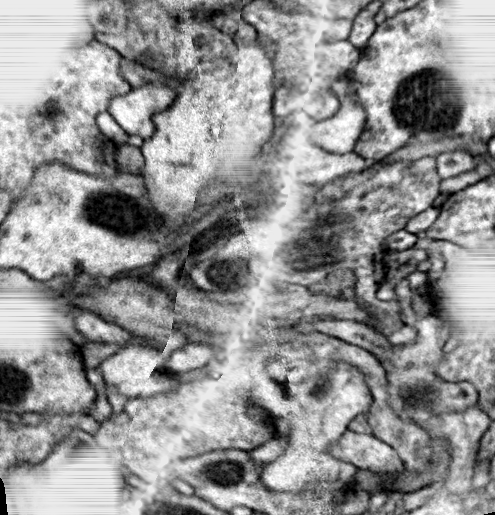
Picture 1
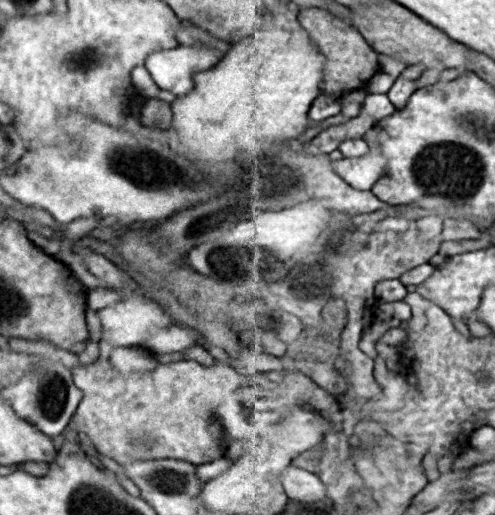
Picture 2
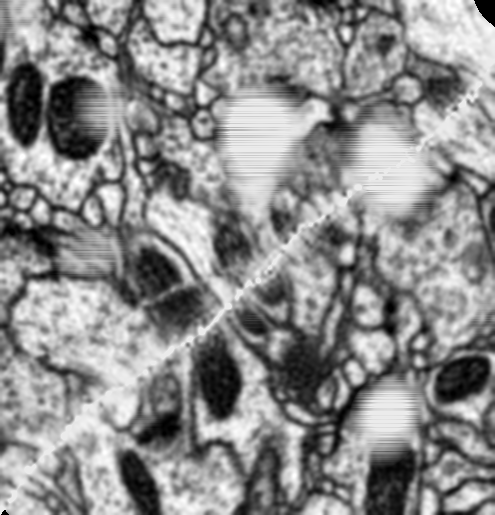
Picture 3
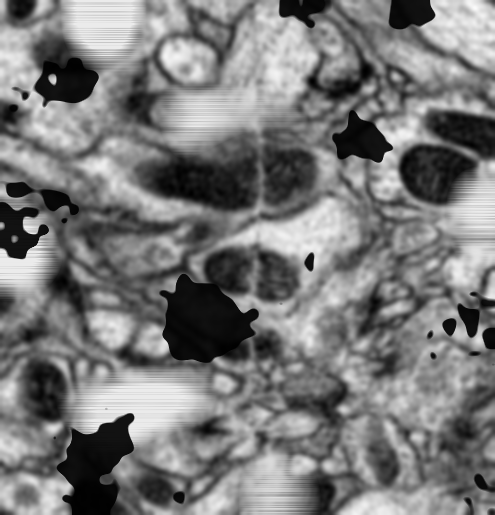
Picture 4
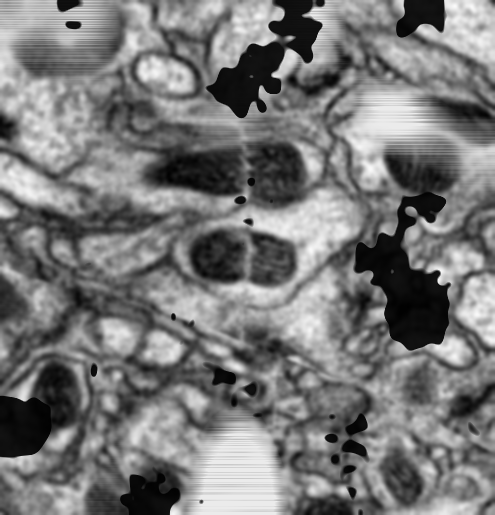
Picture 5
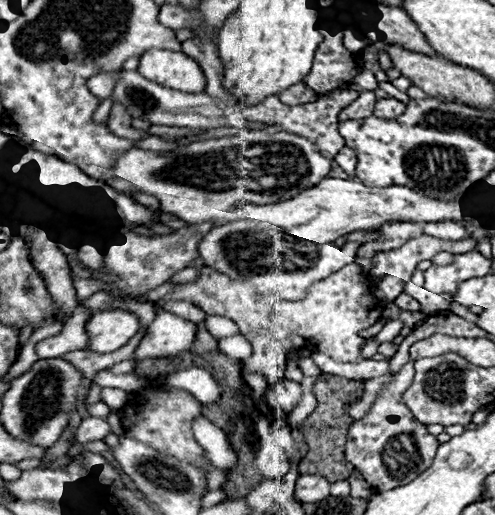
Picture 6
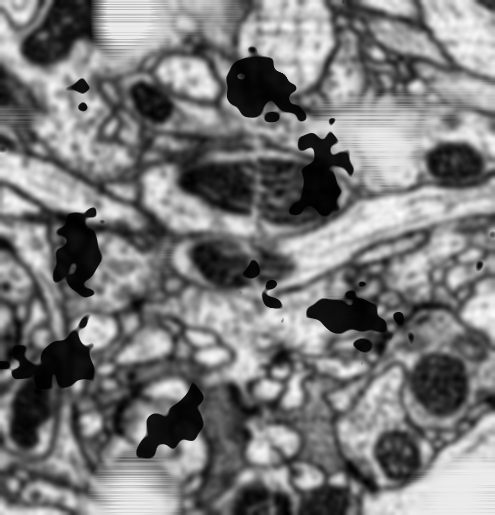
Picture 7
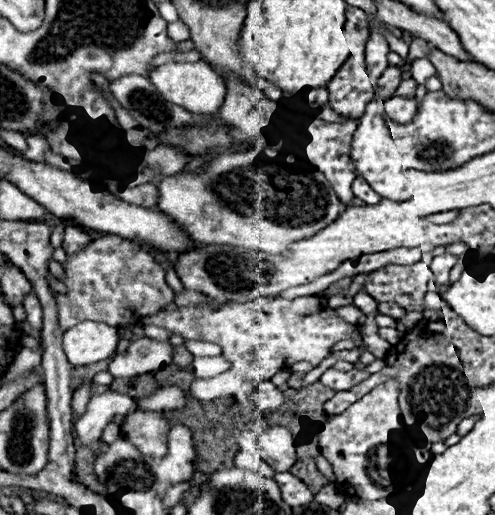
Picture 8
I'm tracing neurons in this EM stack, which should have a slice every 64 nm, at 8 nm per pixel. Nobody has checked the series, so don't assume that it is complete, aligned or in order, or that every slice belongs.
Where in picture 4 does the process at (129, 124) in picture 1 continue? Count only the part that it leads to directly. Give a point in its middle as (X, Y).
(191, 60)

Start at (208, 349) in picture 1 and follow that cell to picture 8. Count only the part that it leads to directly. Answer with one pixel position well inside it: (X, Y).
(146, 355)

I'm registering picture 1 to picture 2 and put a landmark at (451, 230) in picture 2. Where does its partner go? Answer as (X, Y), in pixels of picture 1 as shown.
(447, 166)

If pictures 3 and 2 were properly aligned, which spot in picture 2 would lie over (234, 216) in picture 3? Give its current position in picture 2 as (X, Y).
(293, 282)

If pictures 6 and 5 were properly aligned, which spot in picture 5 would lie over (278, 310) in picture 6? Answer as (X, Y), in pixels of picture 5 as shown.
(245, 317)

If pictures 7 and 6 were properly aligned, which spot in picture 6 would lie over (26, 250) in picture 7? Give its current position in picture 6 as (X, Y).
(37, 258)

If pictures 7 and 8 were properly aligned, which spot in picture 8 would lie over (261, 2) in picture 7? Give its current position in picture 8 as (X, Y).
(265, 6)

